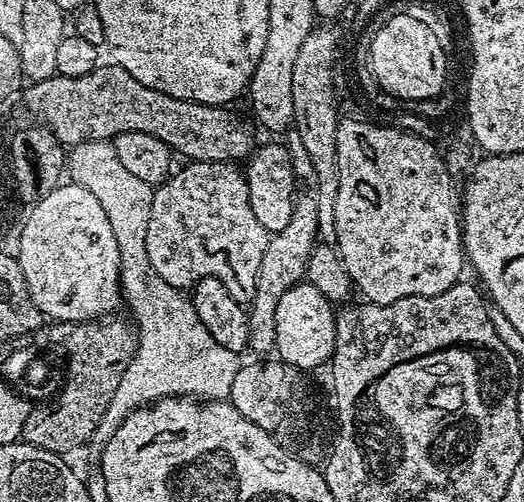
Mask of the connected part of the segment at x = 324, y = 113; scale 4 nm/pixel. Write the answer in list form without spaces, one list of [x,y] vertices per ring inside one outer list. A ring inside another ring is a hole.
[[[329,23],[318,24],[307,35],[295,68],[291,71],[291,95],[295,103],[295,133],[307,147],[311,160],[315,163],[315,175],[322,183],[337,180],[337,122],[333,110],[333,91],[330,89],[330,76],[333,74],[333,56],[339,48],[337,33]]]

